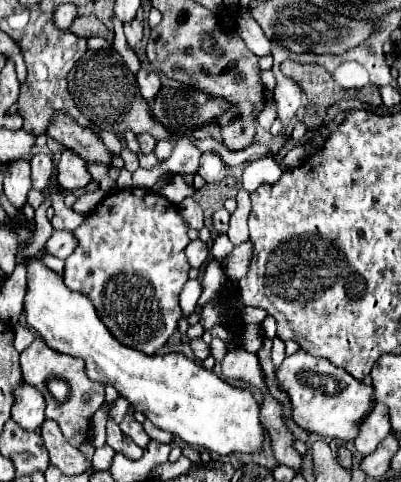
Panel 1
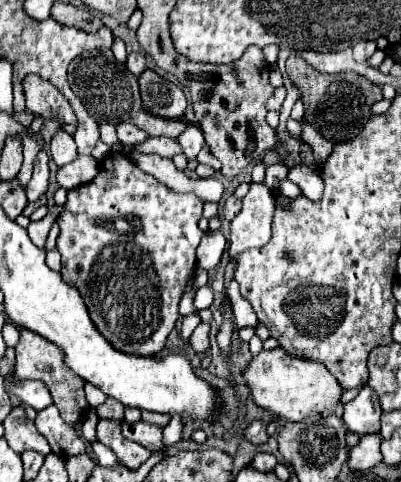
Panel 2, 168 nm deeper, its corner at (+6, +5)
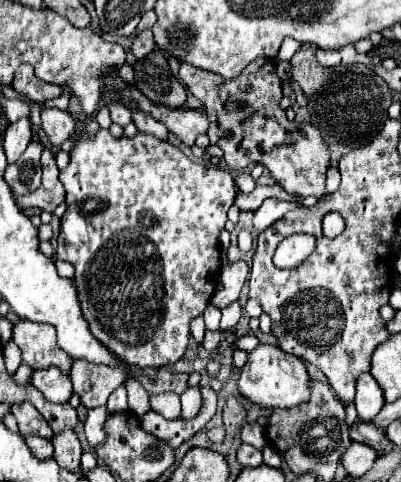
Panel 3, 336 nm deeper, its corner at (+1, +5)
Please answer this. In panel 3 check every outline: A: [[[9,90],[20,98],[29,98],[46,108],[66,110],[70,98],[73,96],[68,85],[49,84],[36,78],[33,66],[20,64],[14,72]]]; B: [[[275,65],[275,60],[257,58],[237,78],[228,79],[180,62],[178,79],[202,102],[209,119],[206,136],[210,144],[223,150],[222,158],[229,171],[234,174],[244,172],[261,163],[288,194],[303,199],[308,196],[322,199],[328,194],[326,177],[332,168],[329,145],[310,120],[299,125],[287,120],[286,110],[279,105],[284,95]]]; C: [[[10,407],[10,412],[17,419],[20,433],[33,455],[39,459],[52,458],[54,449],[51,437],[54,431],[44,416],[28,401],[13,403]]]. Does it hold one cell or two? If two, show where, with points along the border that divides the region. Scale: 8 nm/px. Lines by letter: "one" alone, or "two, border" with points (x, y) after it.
A: two, border (62, 85), (63, 91), (58, 96), (46, 100), (42, 105)
B: one
C: two, border (23, 436), (29, 433), (36, 433), (50, 439)

